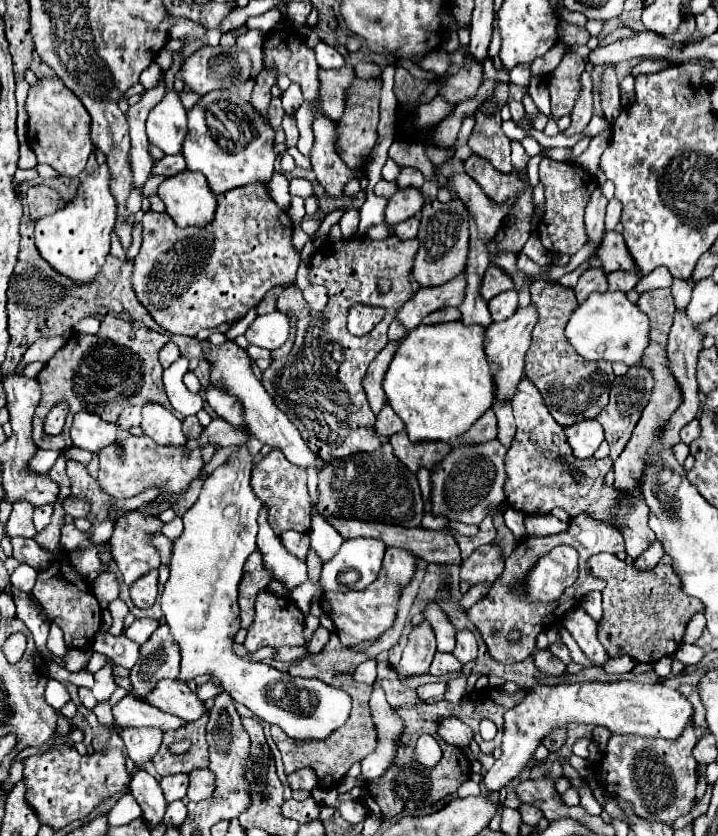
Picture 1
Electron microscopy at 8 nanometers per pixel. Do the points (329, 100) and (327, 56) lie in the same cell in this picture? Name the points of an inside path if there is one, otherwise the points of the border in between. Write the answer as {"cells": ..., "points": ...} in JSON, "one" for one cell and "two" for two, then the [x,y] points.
{"cells":"two","points":[[319,69],[338,69],[341,68],[345,64],[345,62]]}

